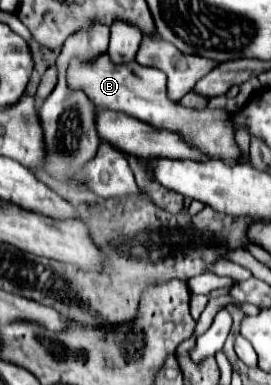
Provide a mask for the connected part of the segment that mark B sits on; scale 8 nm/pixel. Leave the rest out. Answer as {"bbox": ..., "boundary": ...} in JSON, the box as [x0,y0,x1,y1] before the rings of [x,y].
{"bbox":[67,54,239,162],"boundary":[[[103,54],[95,58],[93,62],[73,60],[73,64],[67,70],[67,82],[71,88],[81,88],[83,92],[87,92],[87,96],[95,102],[97,108],[125,112],[143,122],[149,122],[151,126],[179,132],[193,146],[203,148],[203,152],[211,154],[213,158],[219,158],[225,162],[235,162],[239,158],[239,146],[233,140],[233,128],[229,124],[229,114],[221,110],[209,110],[209,108],[189,110],[189,108],[183,108],[171,102],[165,94],[167,78],[157,68],[139,66],[135,60],[129,64],[115,66],[109,60],[109,56]]]}

